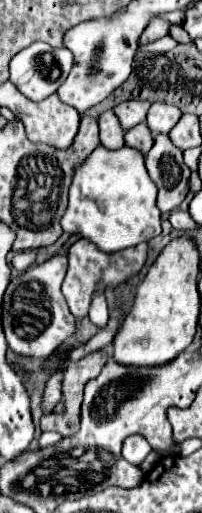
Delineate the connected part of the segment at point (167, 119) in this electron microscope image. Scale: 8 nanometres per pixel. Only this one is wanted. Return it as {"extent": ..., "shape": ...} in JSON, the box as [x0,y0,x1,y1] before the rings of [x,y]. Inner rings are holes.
{"extent":[146,102,182,134],"shape":[[[154,102],[150,106],[146,124],[152,130],[152,134],[168,134],[176,126],[176,122],[180,120],[180,116],[182,116],[182,112],[176,106]]]}

